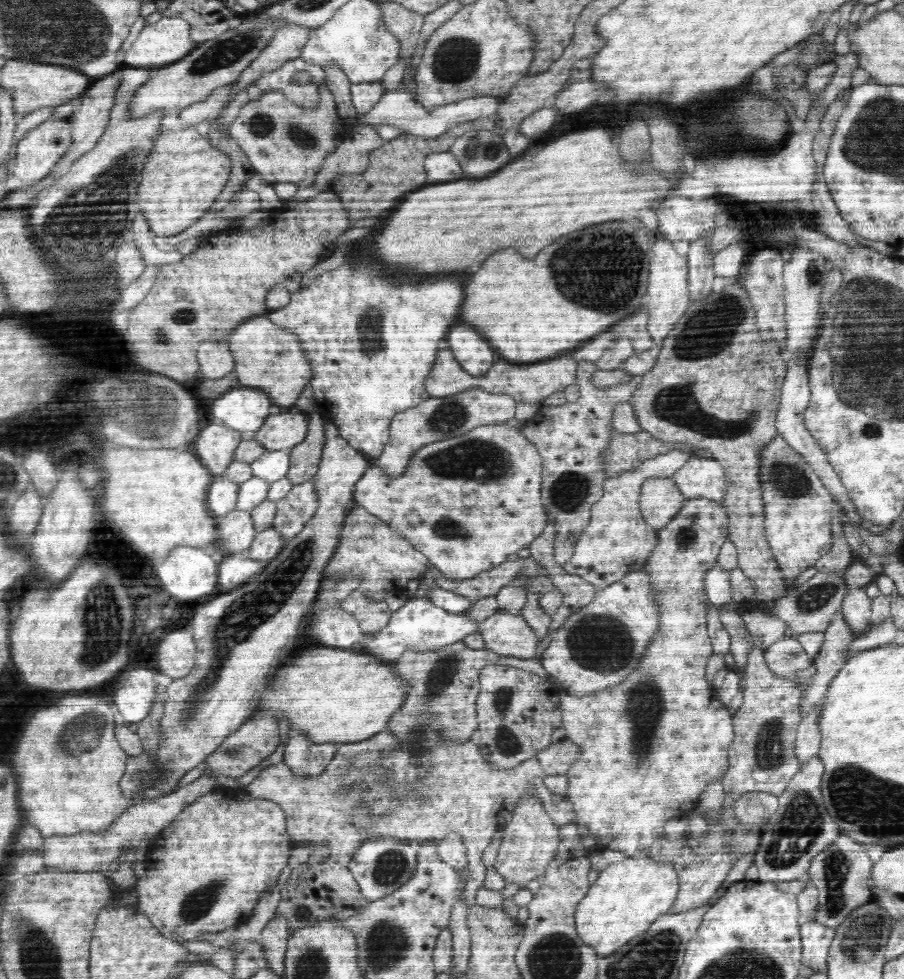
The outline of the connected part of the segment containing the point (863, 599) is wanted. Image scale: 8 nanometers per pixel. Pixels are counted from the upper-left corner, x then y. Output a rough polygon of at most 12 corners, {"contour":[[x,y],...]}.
{"contour":[[854,589],[840,608],[853,638],[871,624],[871,600]]}

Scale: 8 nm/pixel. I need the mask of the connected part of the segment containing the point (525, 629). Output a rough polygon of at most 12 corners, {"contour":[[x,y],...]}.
{"contour":[[497,610],[479,624],[484,649],[536,658],[539,636],[523,613]]}

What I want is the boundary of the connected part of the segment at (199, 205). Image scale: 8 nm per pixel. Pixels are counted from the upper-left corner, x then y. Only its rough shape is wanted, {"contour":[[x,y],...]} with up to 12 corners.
{"contour":[[196,125],[164,132],[144,162],[154,236],[200,220],[232,161]]}

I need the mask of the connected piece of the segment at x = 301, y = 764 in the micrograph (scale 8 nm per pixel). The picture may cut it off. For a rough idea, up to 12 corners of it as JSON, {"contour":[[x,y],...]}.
{"contour":[[296,734],[283,763],[296,775],[316,776],[333,760],[339,744],[313,744]]}

